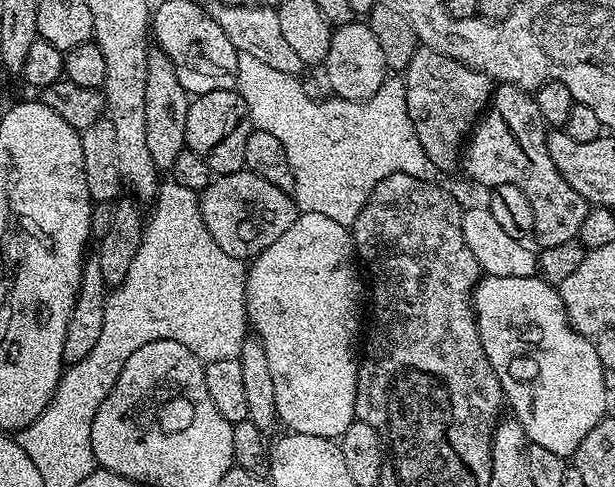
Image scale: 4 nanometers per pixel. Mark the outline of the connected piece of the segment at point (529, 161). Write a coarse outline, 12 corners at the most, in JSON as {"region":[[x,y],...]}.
{"region":[[498,84],[463,149],[477,185],[519,187],[541,247],[591,208],[547,151],[537,98]]}

